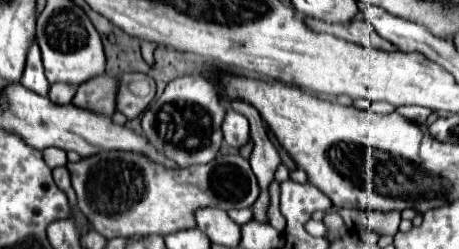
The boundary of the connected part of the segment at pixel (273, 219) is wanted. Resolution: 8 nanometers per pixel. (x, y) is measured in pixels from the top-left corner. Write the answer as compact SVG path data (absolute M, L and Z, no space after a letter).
M273 181L269 185L269 207L267 207L267 221L271 227L275 227L277 231L285 229L285 219L279 213L279 183Z

